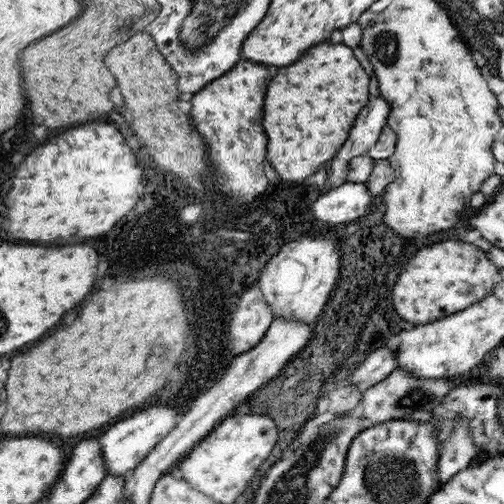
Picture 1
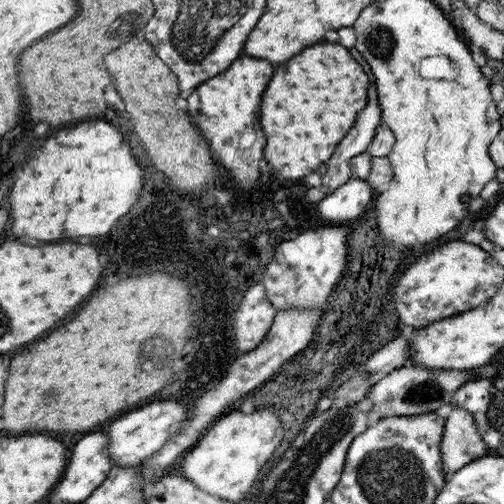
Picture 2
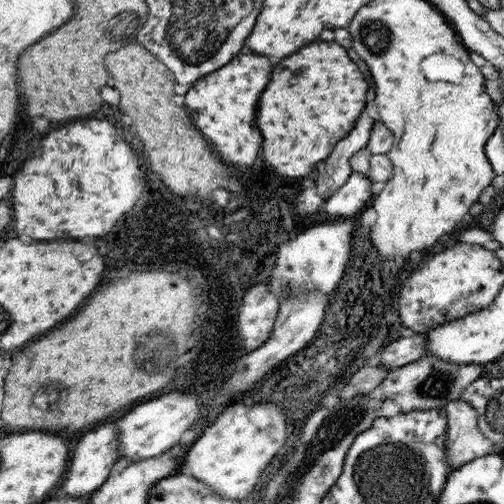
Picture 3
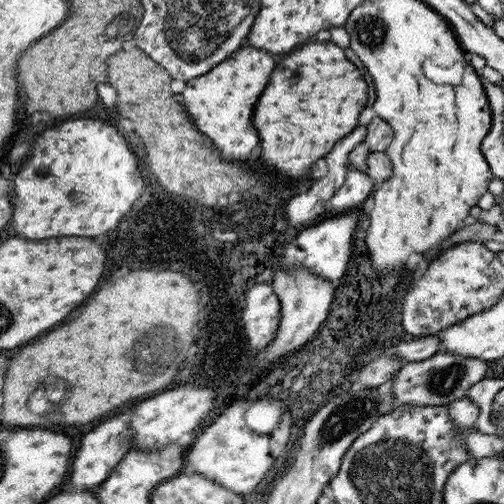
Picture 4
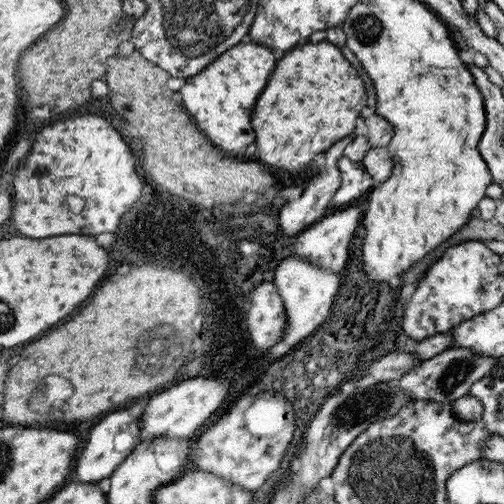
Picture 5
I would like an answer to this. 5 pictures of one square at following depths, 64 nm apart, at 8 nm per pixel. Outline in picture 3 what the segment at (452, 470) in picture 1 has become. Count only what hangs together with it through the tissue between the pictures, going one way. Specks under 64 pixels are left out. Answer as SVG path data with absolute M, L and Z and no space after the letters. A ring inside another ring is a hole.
M463 400L447 402L445 406L447 414L447 440L445 440L445 452L447 452L447 464L451 470L457 470L459 466L481 458L491 456L491 442L479 434L477 428L477 412Z

